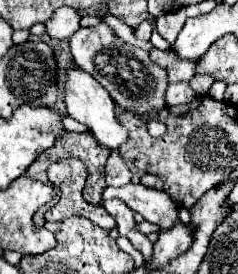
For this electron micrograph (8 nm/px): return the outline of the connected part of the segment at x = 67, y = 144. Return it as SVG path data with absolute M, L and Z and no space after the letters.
M64 132L56 138L54 146L44 150L26 170L28 178L46 182L46 170L52 162L64 158L80 158L88 168L88 182L86 182L86 202L100 204L102 190L106 188L106 174L104 166L110 156L110 150L104 150L90 132Z

